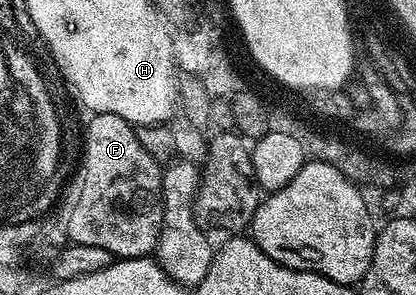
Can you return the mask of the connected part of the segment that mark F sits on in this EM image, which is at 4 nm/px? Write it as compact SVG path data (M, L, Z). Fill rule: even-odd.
M97 113L91 120L84 139L82 135L82 149L88 152L88 158L79 159L76 174L73 175L72 182L67 182L62 193L64 221L68 224L67 240L73 245L103 247L116 259L155 254L164 214L164 200L160 190L162 167L154 159L150 159L146 147L138 143L136 129L126 119L109 113Z

